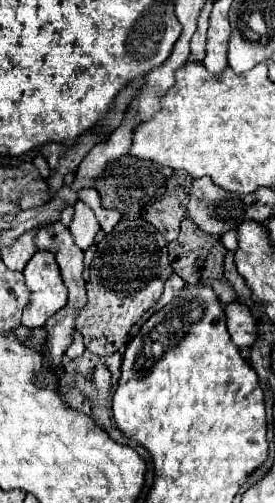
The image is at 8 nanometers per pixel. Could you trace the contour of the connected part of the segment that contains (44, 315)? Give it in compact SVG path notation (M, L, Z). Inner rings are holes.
M37 251L25 265L23 275L31 291L31 301L25 307L21 323L29 329L43 327L45 321L67 303L67 287L57 261L49 251Z

